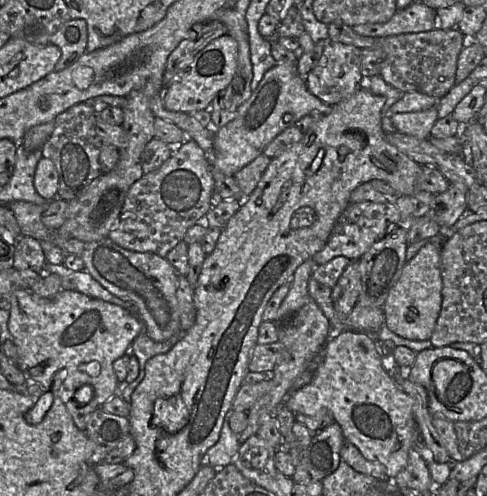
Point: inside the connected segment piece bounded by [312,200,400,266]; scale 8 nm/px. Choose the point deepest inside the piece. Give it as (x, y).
(360, 225)

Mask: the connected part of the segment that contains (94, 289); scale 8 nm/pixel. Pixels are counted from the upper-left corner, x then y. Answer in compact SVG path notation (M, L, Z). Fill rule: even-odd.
M45 262L42 271L45 275L56 274L61 279L61 290L80 292L94 299L118 305L128 310L133 316L139 317L134 304L126 302L107 291L87 271L74 272L62 265Z

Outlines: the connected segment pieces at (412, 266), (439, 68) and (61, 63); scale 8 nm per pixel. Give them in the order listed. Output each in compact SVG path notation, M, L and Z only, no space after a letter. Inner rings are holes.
M428 241L412 259L406 261L398 281L389 291L383 306L385 324L402 338L430 340L442 303L440 250L439 244Z
M342 23L328 25L329 40L353 45L360 49L379 49L385 53L379 75L383 80L401 92L419 92L442 98L456 84L458 56L470 39L458 28L444 30L435 28L428 32L406 33L386 37L365 37L354 32L353 28Z
M83 19L68 20L51 35L49 43L58 46L61 50L61 56L54 67L54 72L66 69L86 52L86 21Z

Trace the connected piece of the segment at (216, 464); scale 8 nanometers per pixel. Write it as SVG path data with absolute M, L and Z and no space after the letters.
M230 409L224 418L218 441L204 455L204 463L215 469L221 469L232 464L241 446L238 441L239 435L235 434L229 426L232 411Z

